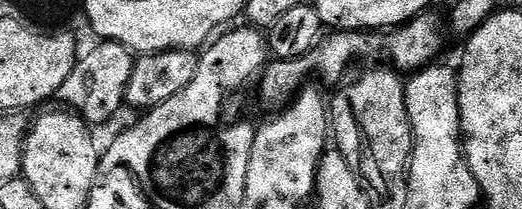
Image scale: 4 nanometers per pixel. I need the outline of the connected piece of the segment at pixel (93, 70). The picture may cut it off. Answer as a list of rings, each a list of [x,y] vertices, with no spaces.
[[[102,41],[92,53],[78,59],[67,82],[57,91],[56,99],[67,103],[64,105],[73,109],[85,123],[91,126],[105,124],[124,107],[126,84],[130,81],[134,63],[134,55],[128,48]]]

